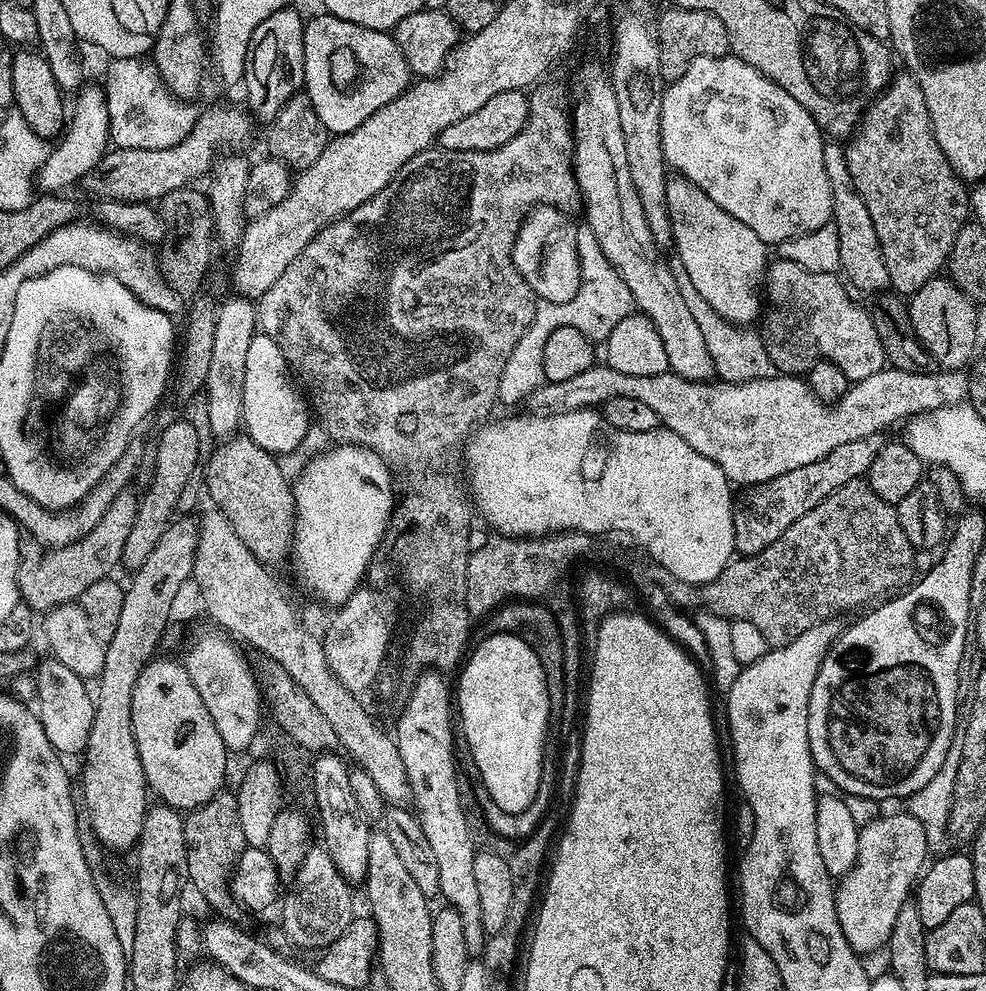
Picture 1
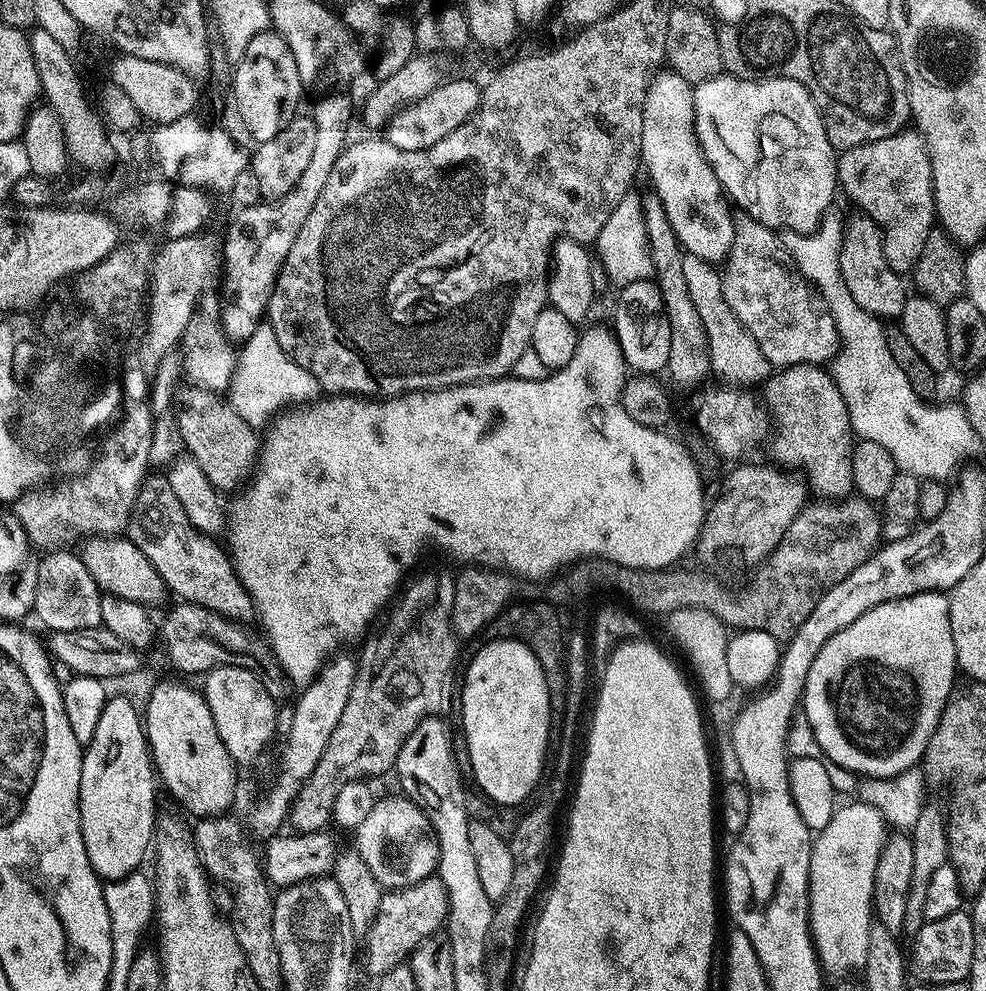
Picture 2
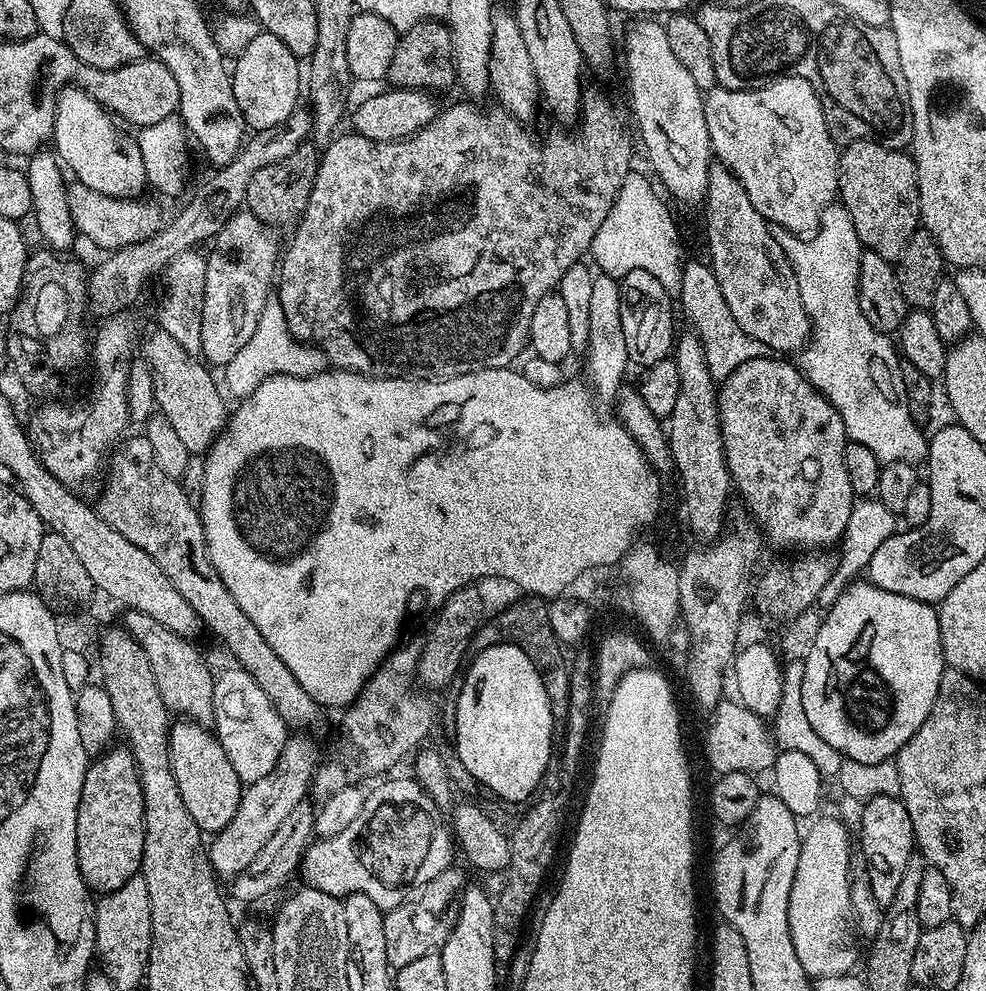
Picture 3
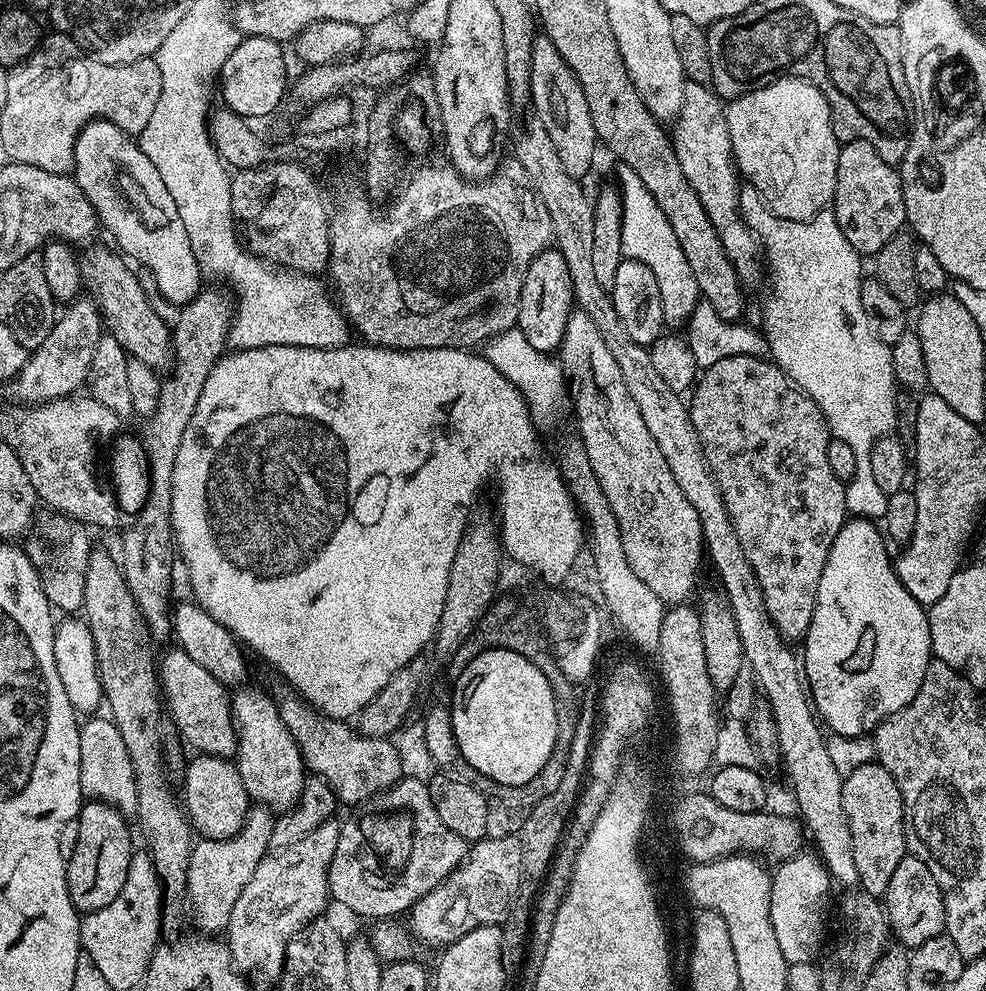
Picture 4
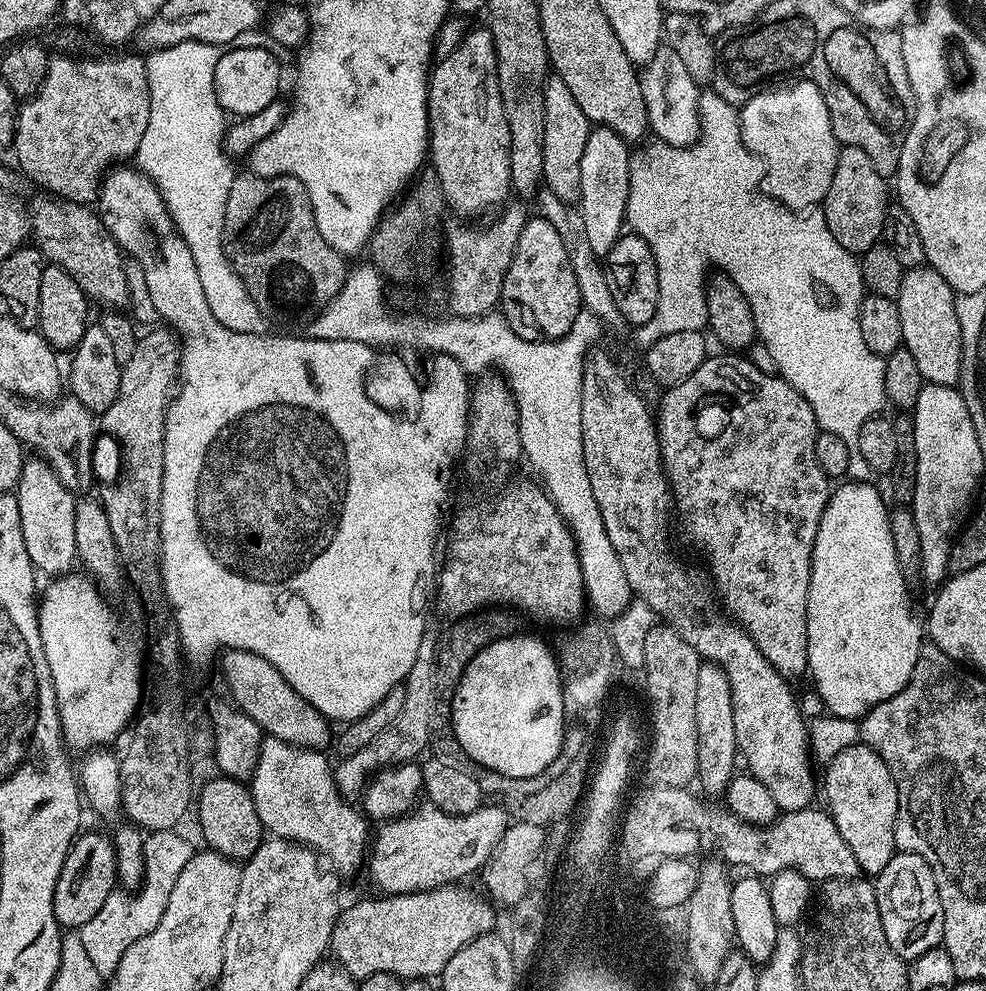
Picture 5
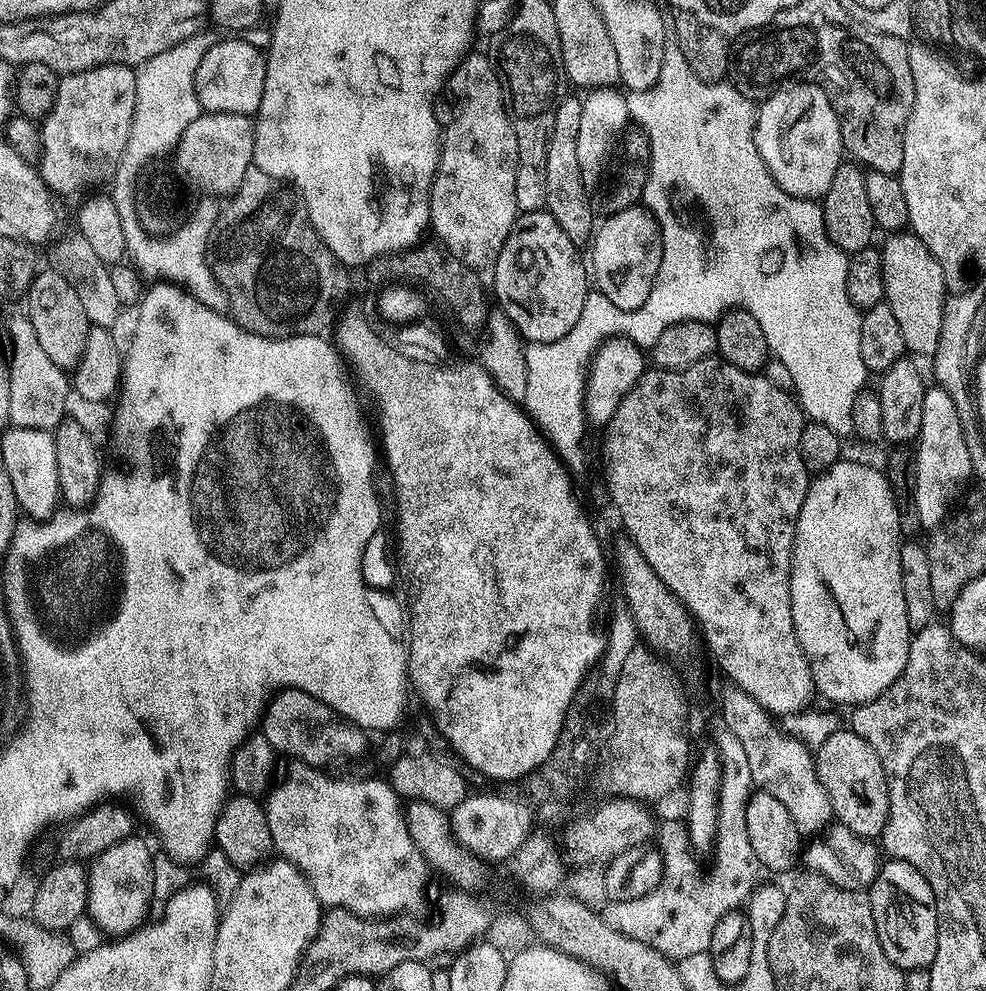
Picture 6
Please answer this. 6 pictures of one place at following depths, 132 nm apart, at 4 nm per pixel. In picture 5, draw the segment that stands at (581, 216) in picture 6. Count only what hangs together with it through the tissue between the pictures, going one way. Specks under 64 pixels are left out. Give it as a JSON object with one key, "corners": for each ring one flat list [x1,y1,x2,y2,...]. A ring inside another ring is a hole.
{"corners":[[549,75,544,81,544,178,543,187,553,192,558,199,569,206,575,205,582,190,582,152,586,150,586,138,590,131,590,121,578,102,574,102,574,94,562,78]]}

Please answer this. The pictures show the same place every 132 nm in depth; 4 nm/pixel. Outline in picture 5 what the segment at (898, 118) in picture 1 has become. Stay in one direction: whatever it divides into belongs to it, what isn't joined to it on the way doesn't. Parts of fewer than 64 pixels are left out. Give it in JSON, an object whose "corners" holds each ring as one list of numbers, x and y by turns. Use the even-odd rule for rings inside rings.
{"corners":[[843,145,837,151,834,178,822,205,822,215,826,226,830,226,830,234,834,234,840,245,854,254,862,254,881,243,890,209,888,196,890,200,889,181,874,170,874,162,870,162,866,150]]}

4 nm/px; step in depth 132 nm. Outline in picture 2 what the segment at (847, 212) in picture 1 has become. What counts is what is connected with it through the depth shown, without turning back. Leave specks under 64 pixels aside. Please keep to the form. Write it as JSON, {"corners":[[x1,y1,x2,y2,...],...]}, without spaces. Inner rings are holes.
{"corners":[[856,210,853,211,853,216,850,215,844,221,844,233,842,234,842,246,840,247,840,269,842,270,842,282,846,282,846,290,850,290,850,298,854,298,854,302,858,302,858,306,862,306,862,310,866,310,872,316,879,316,885,321,892,322,895,321,901,314,902,310,906,306,910,292,909,289,904,289,904,284,902,281,901,273,890,270,890,262,886,262,886,254,884,253,884,235,879,226,874,222,874,218,870,218,865,214,865,212]]}

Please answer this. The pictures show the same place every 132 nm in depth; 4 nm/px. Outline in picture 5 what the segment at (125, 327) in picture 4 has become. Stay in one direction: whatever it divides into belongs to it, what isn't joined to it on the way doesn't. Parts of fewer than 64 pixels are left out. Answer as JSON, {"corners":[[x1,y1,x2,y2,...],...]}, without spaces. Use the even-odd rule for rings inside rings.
{"corners":[[56,198,47,199,30,212,30,236,33,241,36,239,35,247,39,249,43,259,49,265,66,270,66,274,70,274,74,282,82,286,89,301,96,303,97,300,98,303,105,304,108,307,105,309,108,310,123,309,120,307,128,300,128,272,124,269,125,257,116,239,112,237,107,226,100,222,99,215,91,207,82,204,63,204]]}

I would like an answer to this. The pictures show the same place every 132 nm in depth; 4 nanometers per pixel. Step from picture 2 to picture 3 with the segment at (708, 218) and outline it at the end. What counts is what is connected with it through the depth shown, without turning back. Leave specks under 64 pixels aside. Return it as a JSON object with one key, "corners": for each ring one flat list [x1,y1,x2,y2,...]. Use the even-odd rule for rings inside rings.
{"corners":[[640,18,636,25,628,32,628,37,624,40,624,48,622,52,622,64,628,67,628,96,632,99,632,108,630,107,630,116,634,121,635,131,638,133,638,140,644,143,644,152,648,155,648,160,652,163,652,168,656,171,655,179,661,180,664,183,663,191,667,193,669,197,673,196,676,200,681,200,684,204,696,204,699,205,703,201,706,190,708,189,708,175,710,170,714,166,714,153,712,150,712,143,710,142,710,130,706,130,706,114,704,113,704,96,698,86,694,86,694,78,690,78,690,74,683,68,682,62,678,62,678,58,674,54,674,50,670,50,670,38,666,38,666,30,664,24,658,22,655,24,655,19,652,18]]}

